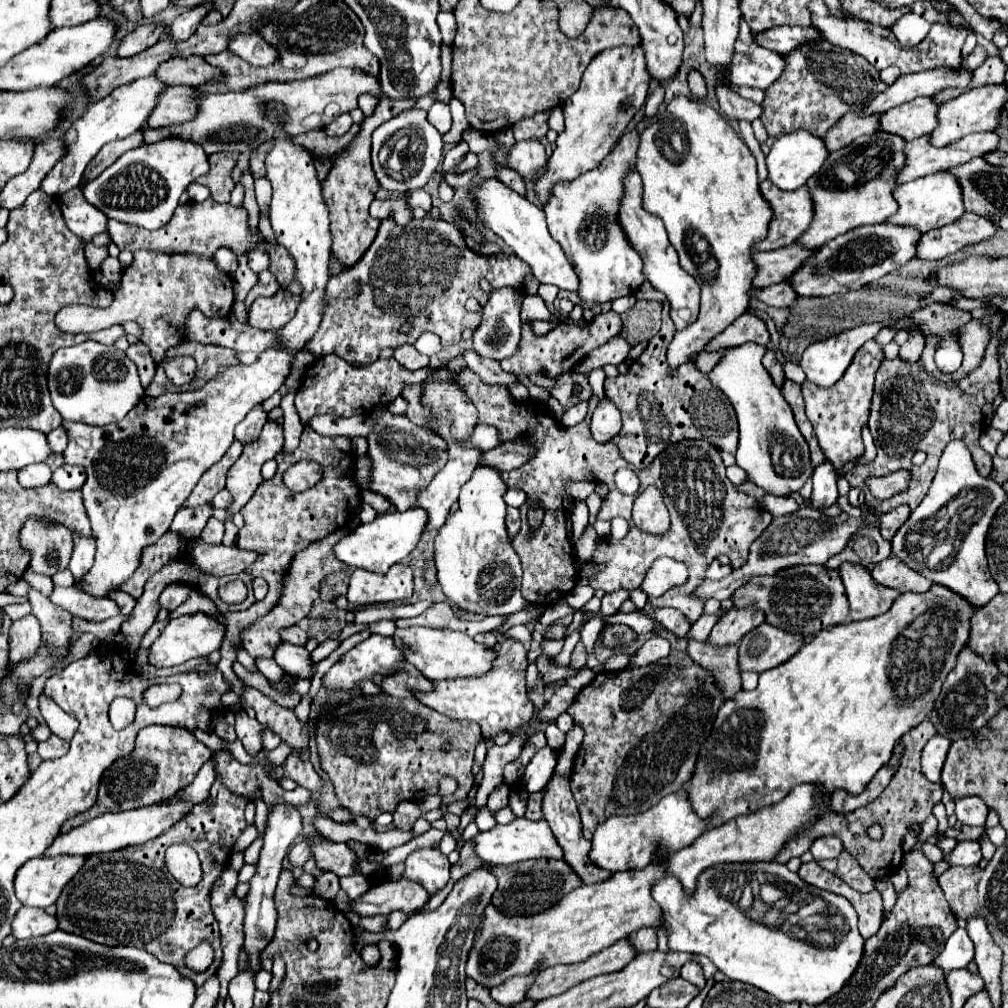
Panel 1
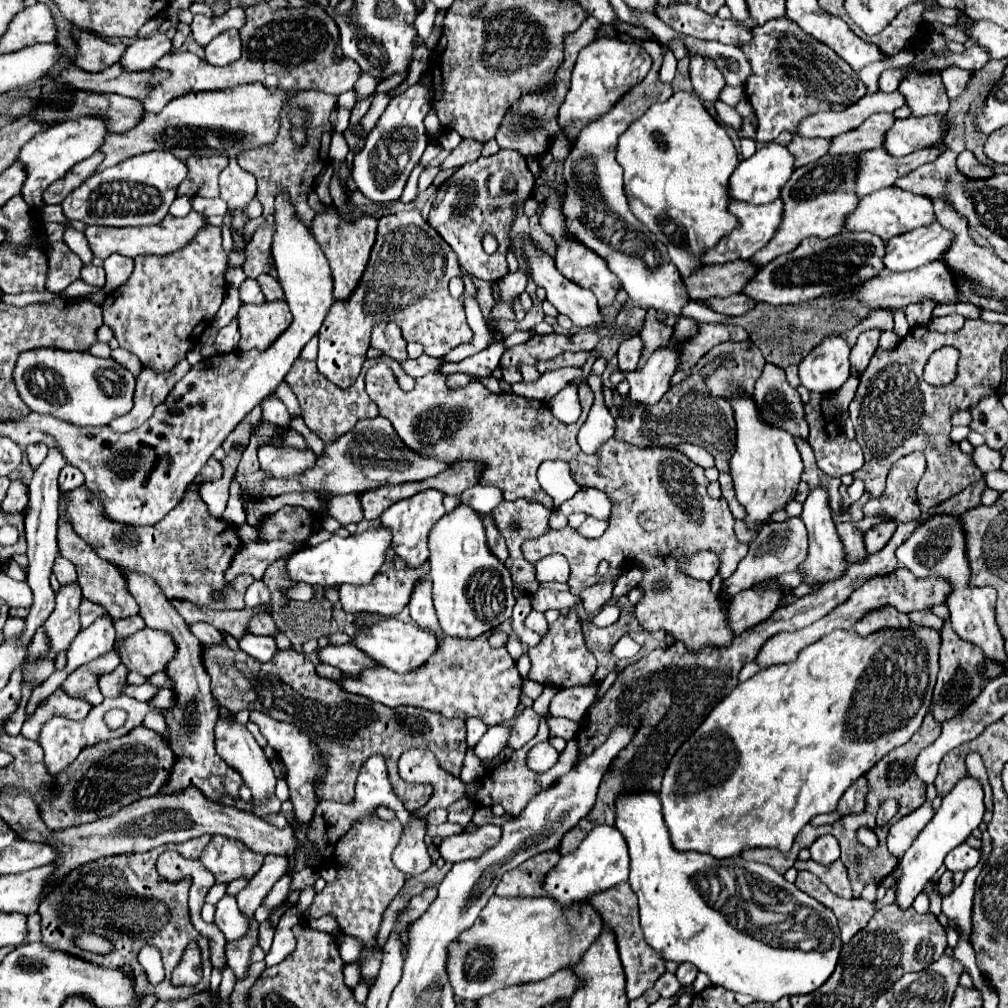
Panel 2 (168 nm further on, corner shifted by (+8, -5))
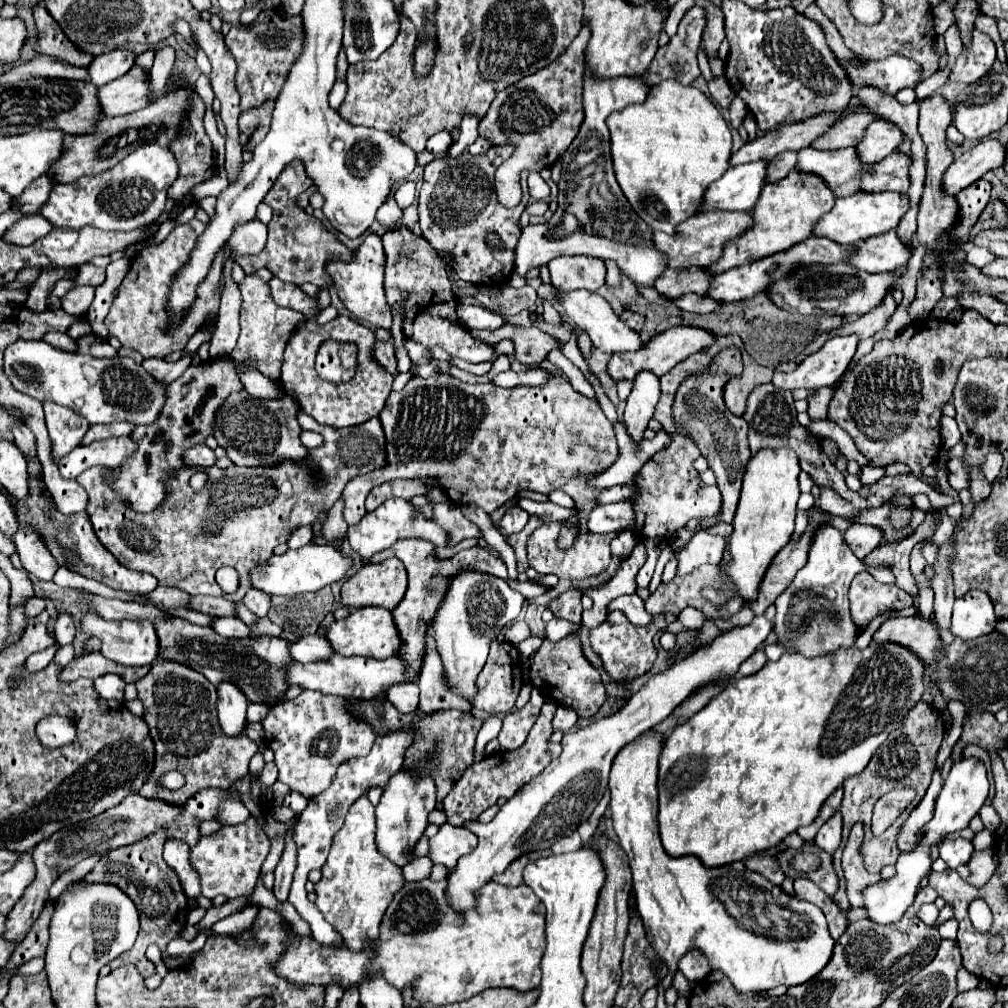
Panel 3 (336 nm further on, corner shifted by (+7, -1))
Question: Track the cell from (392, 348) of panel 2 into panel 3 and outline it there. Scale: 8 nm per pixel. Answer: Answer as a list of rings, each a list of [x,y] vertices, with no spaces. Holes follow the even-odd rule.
[[[367,234],[363,244],[353,252],[351,262],[331,260],[325,264],[325,270],[331,276],[341,302],[345,304],[347,310],[353,310],[355,318],[369,324],[379,324],[381,328],[391,330],[393,314],[383,292],[383,264],[385,264],[385,252],[381,248],[381,238],[377,234]]]

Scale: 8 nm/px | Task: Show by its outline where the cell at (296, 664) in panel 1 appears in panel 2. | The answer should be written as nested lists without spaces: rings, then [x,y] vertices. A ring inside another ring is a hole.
[[[246,632],[240,640],[238,640],[240,650],[244,650],[246,654],[254,656],[260,662],[268,662],[274,654],[276,654],[276,642],[270,636],[256,636],[252,632]]]

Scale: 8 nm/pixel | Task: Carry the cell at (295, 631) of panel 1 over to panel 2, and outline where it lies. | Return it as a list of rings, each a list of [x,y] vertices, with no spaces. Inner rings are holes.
[[[264,610],[256,612],[256,614],[250,618],[248,628],[250,628],[250,632],[254,632],[254,634],[268,634],[268,636],[272,636],[272,634],[278,632],[272,616],[270,616],[268,612],[264,612]]]

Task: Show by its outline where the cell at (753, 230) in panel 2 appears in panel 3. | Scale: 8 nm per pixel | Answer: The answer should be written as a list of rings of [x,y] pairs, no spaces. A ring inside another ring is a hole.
[[[713,210],[713,212],[703,212],[703,214],[693,216],[693,220],[685,222],[681,226],[681,232],[677,232],[677,236],[665,236],[665,232],[653,232],[653,236],[655,236],[657,248],[661,248],[661,252],[665,252],[669,256],[671,268],[711,266],[723,256],[727,242],[737,240],[751,228],[753,228],[753,216],[749,210],[745,210],[745,212]]]

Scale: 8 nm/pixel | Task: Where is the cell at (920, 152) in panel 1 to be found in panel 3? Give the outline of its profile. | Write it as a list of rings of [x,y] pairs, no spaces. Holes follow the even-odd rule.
[[[803,148],[799,150],[797,168],[801,172],[817,172],[839,198],[859,192],[861,174],[871,170],[869,164],[861,162],[855,148],[841,148],[829,152]]]

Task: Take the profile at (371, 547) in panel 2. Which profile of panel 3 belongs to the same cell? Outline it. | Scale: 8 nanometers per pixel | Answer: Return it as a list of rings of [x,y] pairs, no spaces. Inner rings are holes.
[[[309,542],[299,550],[287,550],[281,556],[271,556],[271,560],[251,572],[251,582],[255,588],[271,592],[271,596],[295,596],[301,592],[317,592],[323,586],[341,582],[347,578],[347,572],[351,568],[353,558],[347,556],[341,548]]]

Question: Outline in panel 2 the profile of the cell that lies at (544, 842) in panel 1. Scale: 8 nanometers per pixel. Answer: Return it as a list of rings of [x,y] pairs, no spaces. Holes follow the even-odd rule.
[[[486,824],[476,828],[474,832],[464,832],[464,834],[444,838],[438,850],[444,862],[456,864],[484,854],[492,844],[496,844],[496,840],[500,840],[500,826]]]

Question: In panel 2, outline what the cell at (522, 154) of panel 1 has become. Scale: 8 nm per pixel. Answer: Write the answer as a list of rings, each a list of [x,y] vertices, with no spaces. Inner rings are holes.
[[[500,150],[488,158],[480,156],[478,160],[460,166],[452,176],[438,184],[438,194],[428,214],[428,224],[456,252],[462,270],[466,270],[474,278],[498,282],[502,276],[508,274],[506,250],[510,244],[510,228],[516,220],[518,206],[530,198],[532,190],[534,176],[526,168],[526,160],[518,152]],[[510,174],[514,174],[518,186],[514,192],[504,192],[502,184]],[[488,232],[492,232],[500,242],[496,254],[486,254],[482,250],[482,236]]]

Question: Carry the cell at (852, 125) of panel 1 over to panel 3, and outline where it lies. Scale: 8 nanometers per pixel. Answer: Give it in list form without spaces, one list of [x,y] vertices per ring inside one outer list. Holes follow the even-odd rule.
[[[793,150],[783,152],[781,156],[775,156],[769,162],[769,182],[785,178],[795,168],[795,164],[797,164],[797,152],[793,152]]]

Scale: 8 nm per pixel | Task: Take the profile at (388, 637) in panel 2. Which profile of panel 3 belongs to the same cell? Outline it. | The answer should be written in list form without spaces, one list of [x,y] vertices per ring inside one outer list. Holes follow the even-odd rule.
[[[385,608],[353,610],[345,620],[335,620],[325,636],[331,642],[331,646],[335,648],[335,652],[343,654],[343,656],[369,656],[369,658],[385,660],[385,658],[397,656],[403,646],[403,640],[391,618],[391,612]]]

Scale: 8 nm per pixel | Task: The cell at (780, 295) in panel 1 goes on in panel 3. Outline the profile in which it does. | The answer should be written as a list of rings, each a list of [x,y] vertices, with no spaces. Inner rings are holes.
[[[689,294],[689,296],[677,298],[675,306],[679,306],[681,310],[687,310],[687,312],[695,312],[695,314],[709,314],[709,312],[715,312],[717,308],[721,308],[723,304],[713,300],[713,298],[709,298],[709,296]]]

